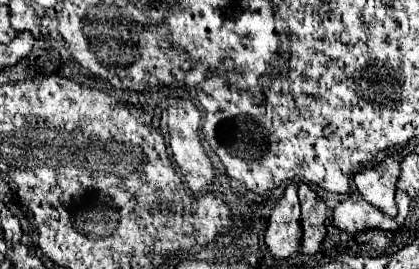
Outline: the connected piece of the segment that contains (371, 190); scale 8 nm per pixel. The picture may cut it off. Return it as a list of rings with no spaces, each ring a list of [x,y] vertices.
[[[387,154],[383,162],[355,176],[355,186],[363,194],[363,198],[391,216],[397,216],[395,184],[399,178],[399,164],[399,154]]]

